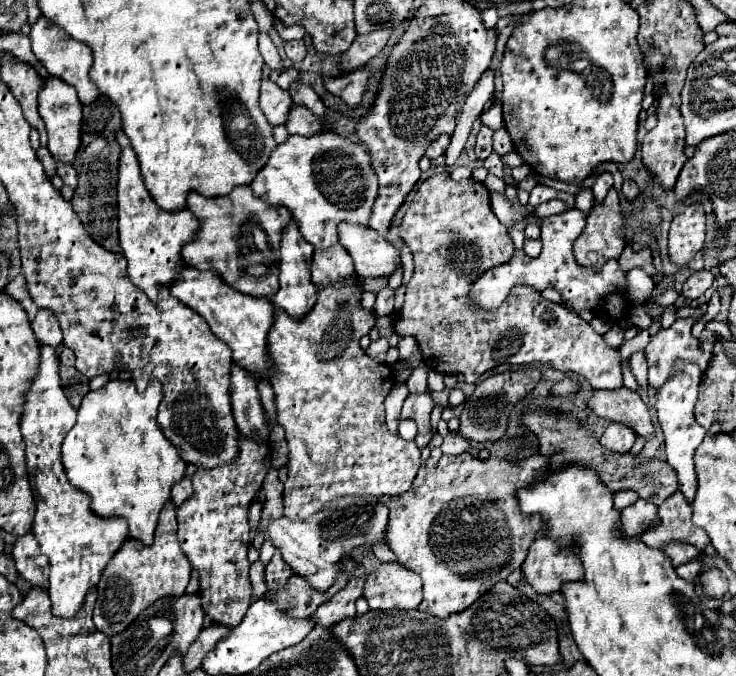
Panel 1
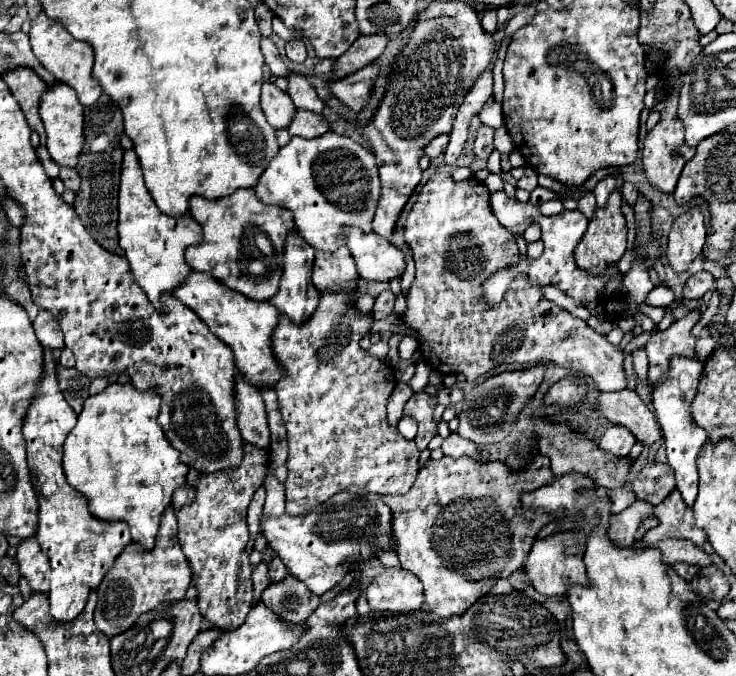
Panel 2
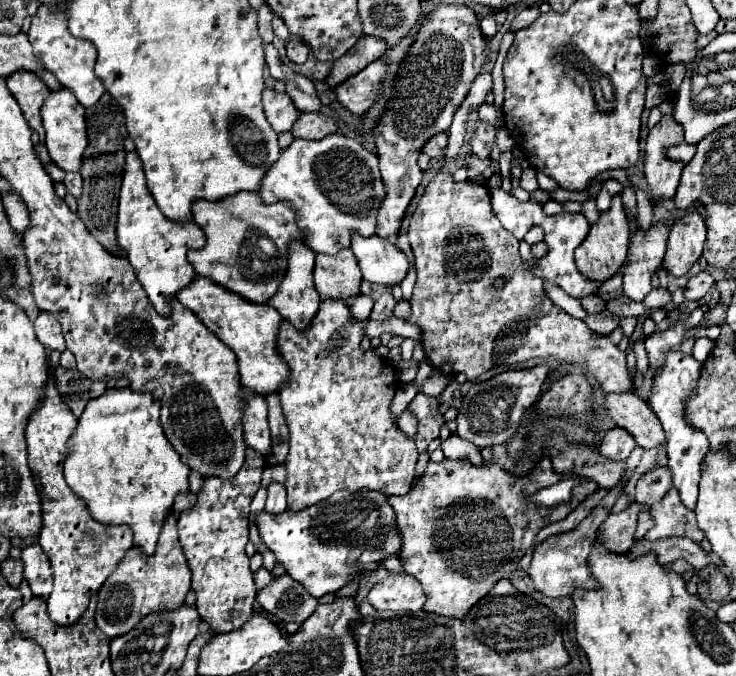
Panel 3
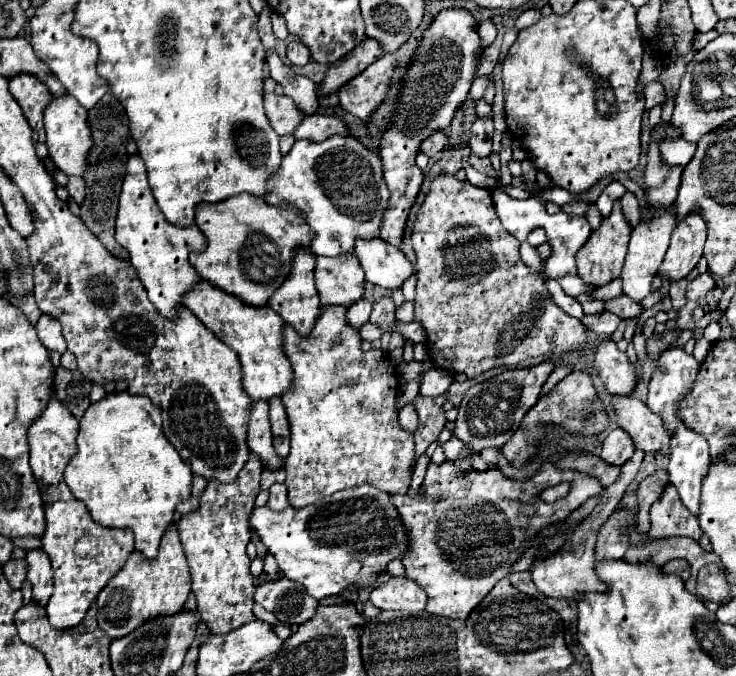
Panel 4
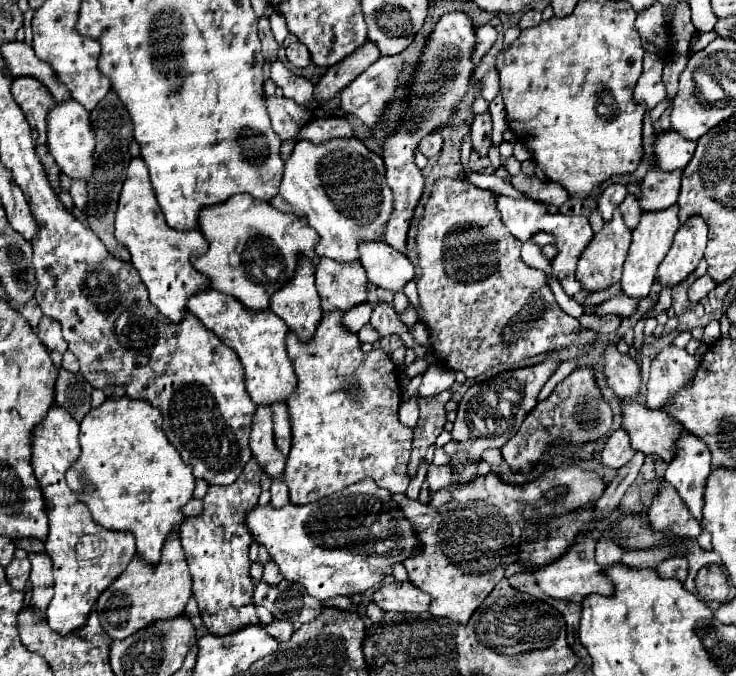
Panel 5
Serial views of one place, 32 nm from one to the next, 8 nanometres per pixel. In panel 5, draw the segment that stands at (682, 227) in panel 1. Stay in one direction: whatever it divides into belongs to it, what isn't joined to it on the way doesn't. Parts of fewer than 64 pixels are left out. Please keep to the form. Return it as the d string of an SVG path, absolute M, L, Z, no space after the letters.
M692 216L674 236L674 244L658 268L658 282L672 288L686 280L704 256L708 242L708 226L700 216Z

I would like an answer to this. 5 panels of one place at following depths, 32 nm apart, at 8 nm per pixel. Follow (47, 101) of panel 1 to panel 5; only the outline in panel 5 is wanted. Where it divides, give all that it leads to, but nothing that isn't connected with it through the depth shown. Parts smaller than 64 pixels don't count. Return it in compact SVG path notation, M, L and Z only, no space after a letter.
M68 100L64 104L58 102L48 114L48 150L56 158L60 170L68 178L78 178L88 182L88 176L92 176L94 168L94 148L96 148L96 138L86 108L76 100Z

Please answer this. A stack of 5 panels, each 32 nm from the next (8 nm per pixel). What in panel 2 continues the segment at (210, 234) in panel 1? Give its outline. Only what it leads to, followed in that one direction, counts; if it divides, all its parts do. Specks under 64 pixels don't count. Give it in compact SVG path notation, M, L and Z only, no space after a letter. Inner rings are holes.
M236 190L232 196L220 200L192 198L190 214L204 230L204 242L186 250L186 262L196 272L208 272L226 288L234 288L252 300L268 300L278 292L284 264L284 240L288 238L288 232L296 230L294 216L288 212L288 208L280 206L280 210L270 210L262 200L256 198L254 190ZM258 232L272 242L272 254L264 254L256 246Z

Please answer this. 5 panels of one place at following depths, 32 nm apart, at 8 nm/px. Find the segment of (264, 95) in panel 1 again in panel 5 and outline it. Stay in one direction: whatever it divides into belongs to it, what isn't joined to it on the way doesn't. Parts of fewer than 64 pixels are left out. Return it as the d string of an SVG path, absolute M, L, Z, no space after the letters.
M270 96L266 98L268 104L268 114L272 120L272 130L280 136L282 142L286 140L298 140L296 132L300 132L300 128L312 120L312 114L308 110L304 110L302 106L294 104L292 100L284 98L284 96Z

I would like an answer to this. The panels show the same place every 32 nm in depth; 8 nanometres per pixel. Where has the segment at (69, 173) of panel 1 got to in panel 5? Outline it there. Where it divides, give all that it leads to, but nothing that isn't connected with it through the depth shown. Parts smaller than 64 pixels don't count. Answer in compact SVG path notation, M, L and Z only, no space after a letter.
M72 180L70 196L74 198L74 204L80 212L84 212L84 208L88 208L88 190L86 190L86 184L82 180Z

